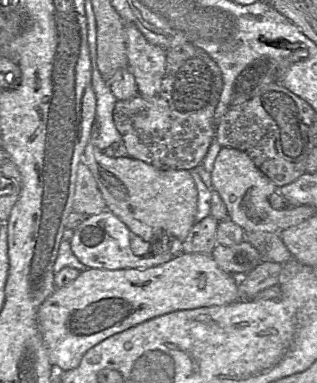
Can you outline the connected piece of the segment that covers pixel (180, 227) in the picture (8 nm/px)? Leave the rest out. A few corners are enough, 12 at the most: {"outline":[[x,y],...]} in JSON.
{"outline":[[108,157],[83,162],[107,209],[150,244],[196,222],[189,170]]}

